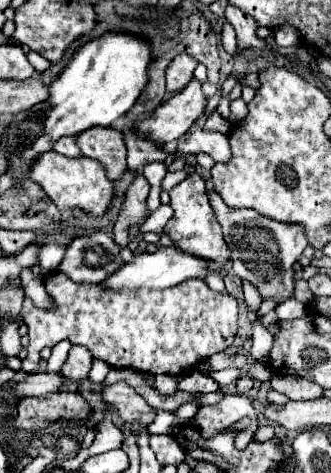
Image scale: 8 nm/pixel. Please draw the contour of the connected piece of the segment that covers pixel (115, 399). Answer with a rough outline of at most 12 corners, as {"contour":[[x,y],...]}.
{"contour":[[126,382],[102,386],[102,400],[124,422],[150,424],[154,410]]}

